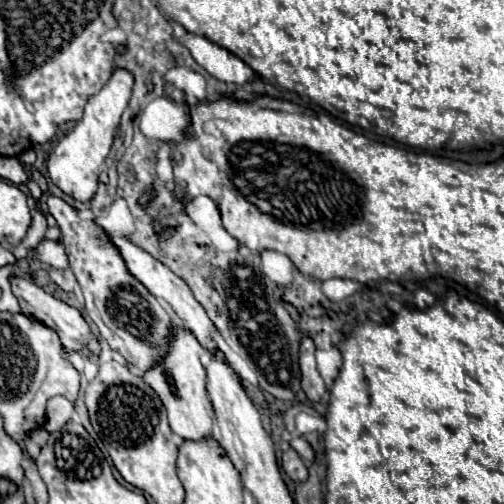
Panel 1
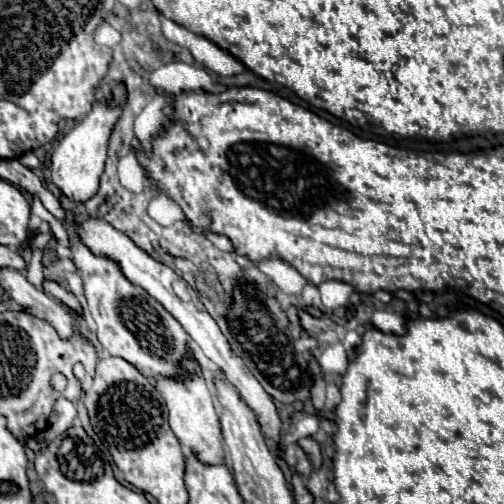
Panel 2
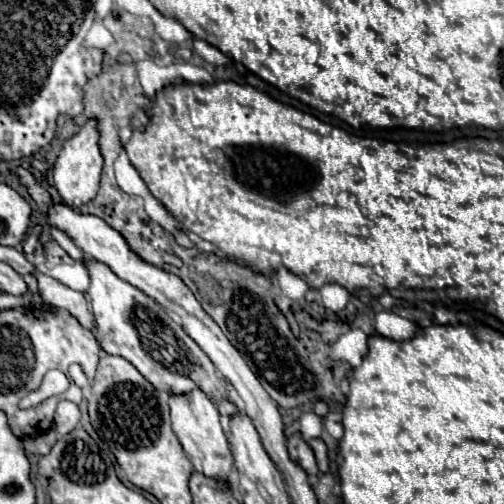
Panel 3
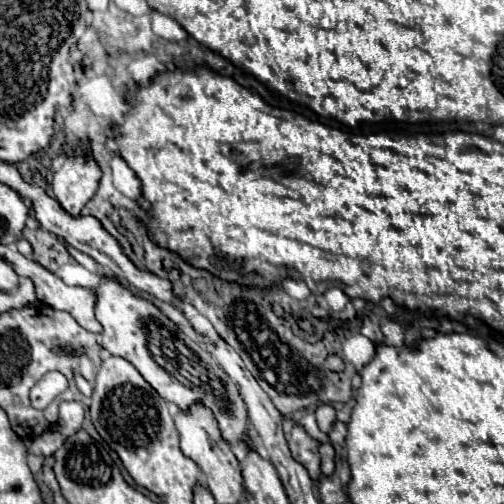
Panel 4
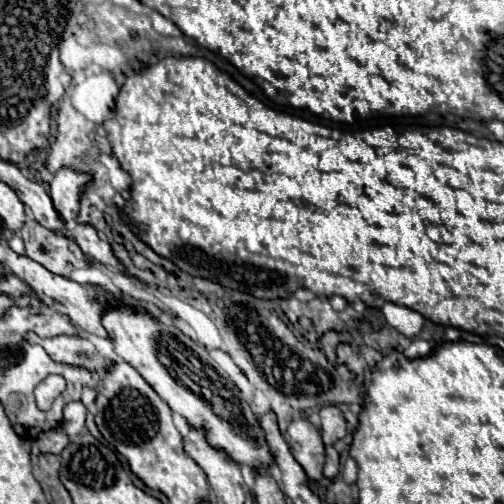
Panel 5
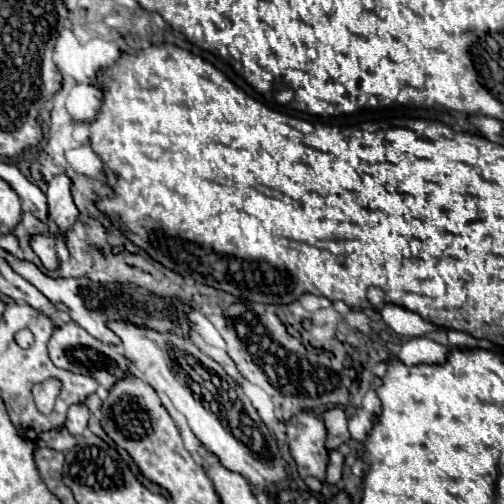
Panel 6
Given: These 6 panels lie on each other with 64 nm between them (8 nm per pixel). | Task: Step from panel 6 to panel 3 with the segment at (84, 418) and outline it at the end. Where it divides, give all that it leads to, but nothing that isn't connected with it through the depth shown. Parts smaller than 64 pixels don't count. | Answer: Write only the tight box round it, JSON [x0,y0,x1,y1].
[54,400,80,434]

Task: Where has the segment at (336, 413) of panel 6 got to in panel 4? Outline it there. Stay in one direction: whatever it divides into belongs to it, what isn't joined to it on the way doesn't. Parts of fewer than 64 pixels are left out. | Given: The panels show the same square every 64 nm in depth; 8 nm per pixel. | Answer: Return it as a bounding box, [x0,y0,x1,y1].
[316,404,338,434]

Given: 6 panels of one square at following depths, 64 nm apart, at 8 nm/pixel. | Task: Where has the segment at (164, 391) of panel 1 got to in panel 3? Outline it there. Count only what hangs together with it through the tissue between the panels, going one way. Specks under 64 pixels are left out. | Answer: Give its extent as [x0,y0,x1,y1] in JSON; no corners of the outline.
[170,390,234,486]

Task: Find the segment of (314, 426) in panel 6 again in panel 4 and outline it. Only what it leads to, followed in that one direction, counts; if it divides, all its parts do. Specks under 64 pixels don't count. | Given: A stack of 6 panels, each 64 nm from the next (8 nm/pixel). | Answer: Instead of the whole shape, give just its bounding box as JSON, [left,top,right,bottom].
[288,424,322,482]

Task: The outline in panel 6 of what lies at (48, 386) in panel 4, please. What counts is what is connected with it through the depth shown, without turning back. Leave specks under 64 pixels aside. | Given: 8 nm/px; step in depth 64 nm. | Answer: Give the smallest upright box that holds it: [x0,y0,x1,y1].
[32,380,60,414]

